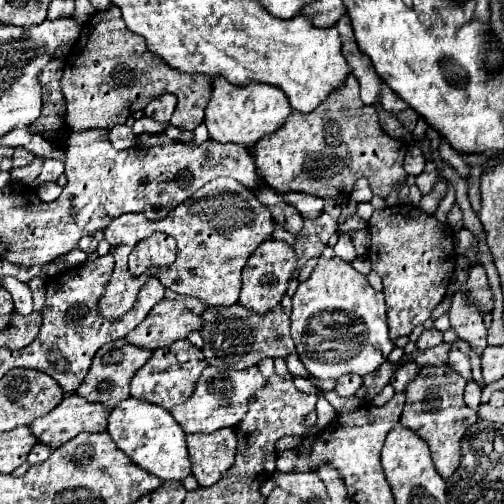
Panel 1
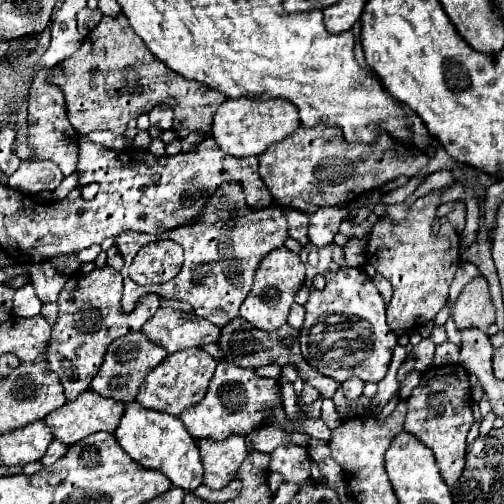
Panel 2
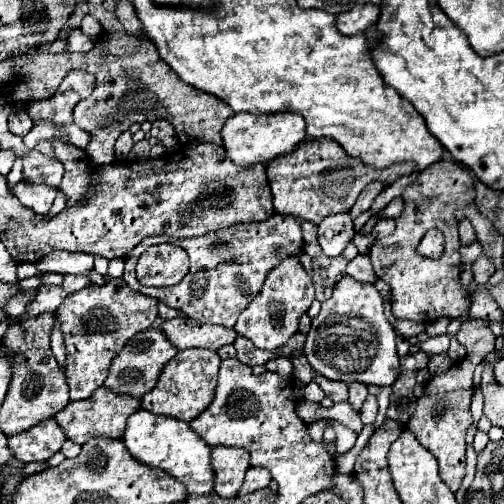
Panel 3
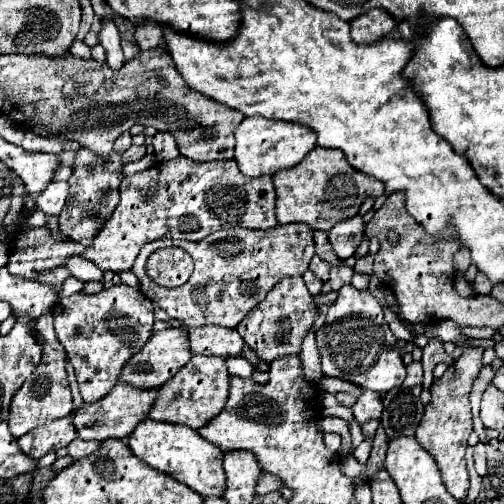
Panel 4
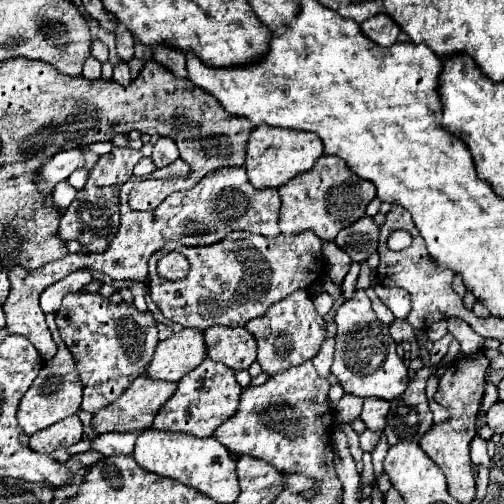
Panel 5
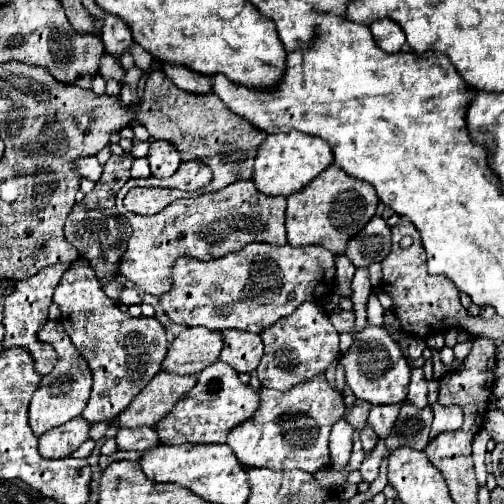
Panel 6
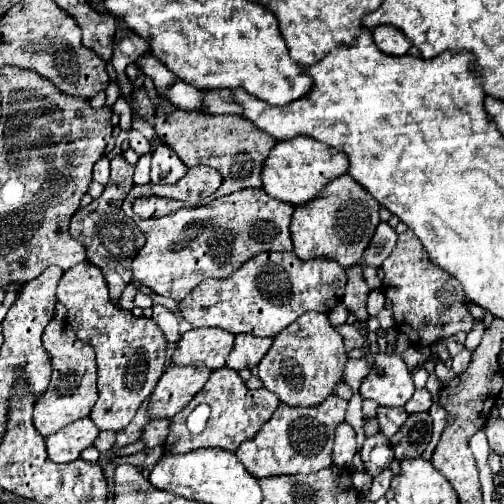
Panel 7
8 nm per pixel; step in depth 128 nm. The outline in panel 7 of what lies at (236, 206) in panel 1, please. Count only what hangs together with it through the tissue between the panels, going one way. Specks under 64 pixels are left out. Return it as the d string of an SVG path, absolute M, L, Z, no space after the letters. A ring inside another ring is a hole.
M262 252L246 260L238 270L230 272L226 278L202 280L194 290L190 290L184 300L178 302L178 312L192 326L214 326L232 334L246 332L254 336L274 336L308 310L328 312L330 306L334 308L340 302L340 296L344 296L344 280L344 268L340 268L340 264L336 264L334 260L300 260L294 252Z

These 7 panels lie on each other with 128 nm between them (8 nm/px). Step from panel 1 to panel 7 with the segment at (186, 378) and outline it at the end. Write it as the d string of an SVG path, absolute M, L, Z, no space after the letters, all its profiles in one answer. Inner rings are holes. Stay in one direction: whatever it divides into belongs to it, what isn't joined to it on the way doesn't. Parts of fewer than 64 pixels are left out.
M218 368L210 374L204 388L170 420L170 432L164 442L164 450L170 454L184 454L198 448L224 448L234 452L244 440L252 438L260 424L272 416L280 400L266 388L250 390L240 374L232 368Z

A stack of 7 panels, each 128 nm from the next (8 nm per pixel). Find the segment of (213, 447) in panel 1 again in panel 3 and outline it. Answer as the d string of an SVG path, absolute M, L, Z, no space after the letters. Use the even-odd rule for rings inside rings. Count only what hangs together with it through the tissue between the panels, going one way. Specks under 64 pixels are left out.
M214 446L212 448L214 492L222 498L234 498L242 486L242 480L248 468L250 468L248 450L230 448L230 446Z

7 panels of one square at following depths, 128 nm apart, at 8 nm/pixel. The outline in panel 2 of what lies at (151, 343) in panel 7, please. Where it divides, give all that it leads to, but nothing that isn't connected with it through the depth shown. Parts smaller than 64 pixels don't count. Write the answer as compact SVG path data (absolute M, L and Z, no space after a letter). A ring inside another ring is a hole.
M106 264L92 272L70 276L58 296L58 308L58 320L52 326L52 336L46 348L46 362L52 372L60 374L58 378L64 386L66 400L76 400L76 396L88 388L92 376L96 376L108 344L130 330L140 330L160 308L160 298L156 294L146 294L130 314L124 314L120 310L120 272Z

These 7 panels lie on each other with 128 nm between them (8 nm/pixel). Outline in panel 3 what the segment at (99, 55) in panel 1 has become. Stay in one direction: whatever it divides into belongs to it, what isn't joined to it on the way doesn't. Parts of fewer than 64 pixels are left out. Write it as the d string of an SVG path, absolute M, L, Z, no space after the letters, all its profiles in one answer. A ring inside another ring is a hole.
M104 32L98 36L98 40L94 42L96 46L86 52L84 56L76 56L72 54L44 54L34 58L32 62L28 62L24 68L20 68L10 84L18 84L22 80L28 80L32 86L32 96L30 100L36 98L44 98L44 96L52 96L52 92L60 86L60 82L64 80L64 76L70 70L78 70L82 68L84 72L94 74L96 78L96 88L90 94L90 98L84 98L78 102L78 126L86 132L92 134L92 142L88 144L86 154L96 162L96 164L108 164L114 160L114 142L116 138L126 132L130 128L132 122L144 122L144 120L158 120L158 118L166 118L174 130L176 136L190 136L190 144L198 144L198 142L212 142L212 144L220 144L220 128L224 124L224 120L228 116L232 116L232 108L228 108L228 104L224 104L222 100L218 100L216 96L208 94L208 92L200 92L196 88L188 88L188 84L184 84L176 72L172 72L168 68L168 64L164 64L154 48L154 44L142 36L134 36L134 34L126 34L126 32Z

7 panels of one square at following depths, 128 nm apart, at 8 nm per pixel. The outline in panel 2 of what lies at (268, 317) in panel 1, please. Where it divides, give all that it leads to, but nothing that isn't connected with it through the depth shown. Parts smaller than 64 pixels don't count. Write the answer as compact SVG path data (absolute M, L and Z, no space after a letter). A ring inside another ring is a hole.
M238 316L238 318L234 318L232 322L228 322L226 326L222 326L218 346L220 346L220 350L224 352L224 358L222 358L222 360L226 360L226 362L230 362L230 364L236 364L236 366L240 366L240 368L258 368L258 366L266 366L266 364L278 364L278 366L288 366L288 364L290 364L292 368L298 370L298 376L300 376L304 382L312 384L312 386L322 394L322 398L332 398L334 392L336 392L336 388L338 388L338 382L334 382L334 380L328 378L328 376L322 376L320 372L316 372L316 370L312 370L312 368L308 366L308 362L306 362L306 360L302 358L302 354L300 354L298 330L294 330L294 328L288 326L288 324L280 326L280 328L274 330L274 332L266 332L266 330L262 332L260 328L250 326L242 316Z

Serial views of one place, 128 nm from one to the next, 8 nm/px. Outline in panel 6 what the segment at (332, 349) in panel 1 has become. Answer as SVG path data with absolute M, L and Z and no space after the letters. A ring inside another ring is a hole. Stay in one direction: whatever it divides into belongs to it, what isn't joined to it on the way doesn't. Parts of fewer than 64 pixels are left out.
M366 322L362 330L354 328L354 342L348 352L342 354L340 364L344 366L346 384L354 392L356 398L366 400L370 404L398 404L406 400L406 386L410 382L410 366L400 352L398 344L386 332L384 326L372 326Z

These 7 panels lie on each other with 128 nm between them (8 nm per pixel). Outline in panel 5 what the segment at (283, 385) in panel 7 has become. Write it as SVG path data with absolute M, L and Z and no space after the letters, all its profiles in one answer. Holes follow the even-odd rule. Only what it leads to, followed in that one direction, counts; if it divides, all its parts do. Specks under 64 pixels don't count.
M296 290L290 296L286 296L280 302L274 302L264 316L254 318L246 324L246 330L254 336L258 344L258 358L256 362L262 366L264 372L276 374L292 364L302 364L310 360L316 352L318 346L322 344L326 336L326 322L324 318L316 312L310 294L306 290Z

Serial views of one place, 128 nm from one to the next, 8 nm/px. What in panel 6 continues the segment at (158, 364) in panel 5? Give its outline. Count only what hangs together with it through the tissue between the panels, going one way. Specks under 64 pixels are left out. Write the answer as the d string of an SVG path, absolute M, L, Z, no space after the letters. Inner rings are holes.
M202 326L186 328L168 346L168 354L162 362L162 370L178 376L198 374L208 364L218 360L220 348L222 348L220 332L206 330Z

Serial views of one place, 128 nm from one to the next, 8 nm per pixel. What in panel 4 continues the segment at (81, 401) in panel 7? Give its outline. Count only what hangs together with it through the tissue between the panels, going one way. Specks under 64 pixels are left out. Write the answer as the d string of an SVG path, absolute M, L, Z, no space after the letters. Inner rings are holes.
M52 314L40 316L36 320L36 336L42 340L42 360L36 366L36 370L30 374L30 378L22 384L22 388L14 394L12 402L10 402L10 416L8 416L8 428L12 432L14 438L24 436L26 432L52 422L56 418L64 418L72 412L72 394L68 388L68 380L66 380L66 370L64 370L64 348L58 342L56 334L54 334L54 320Z

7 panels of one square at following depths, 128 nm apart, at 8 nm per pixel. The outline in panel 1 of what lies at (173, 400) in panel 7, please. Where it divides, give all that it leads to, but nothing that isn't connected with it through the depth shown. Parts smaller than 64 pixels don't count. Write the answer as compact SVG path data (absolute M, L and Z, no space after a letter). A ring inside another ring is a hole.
M66 394L64 400L44 418L30 424L32 434L40 444L58 448L80 432L102 432L106 430L110 408L80 400L76 394Z

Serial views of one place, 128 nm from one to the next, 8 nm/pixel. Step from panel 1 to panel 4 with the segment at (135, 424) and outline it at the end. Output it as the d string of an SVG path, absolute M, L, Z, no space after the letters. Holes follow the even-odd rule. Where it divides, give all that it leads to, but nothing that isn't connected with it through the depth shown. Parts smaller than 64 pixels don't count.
M146 418L128 436L128 446L148 466L180 480L200 496L222 496L226 484L226 476L222 470L222 450L204 440L196 430Z

